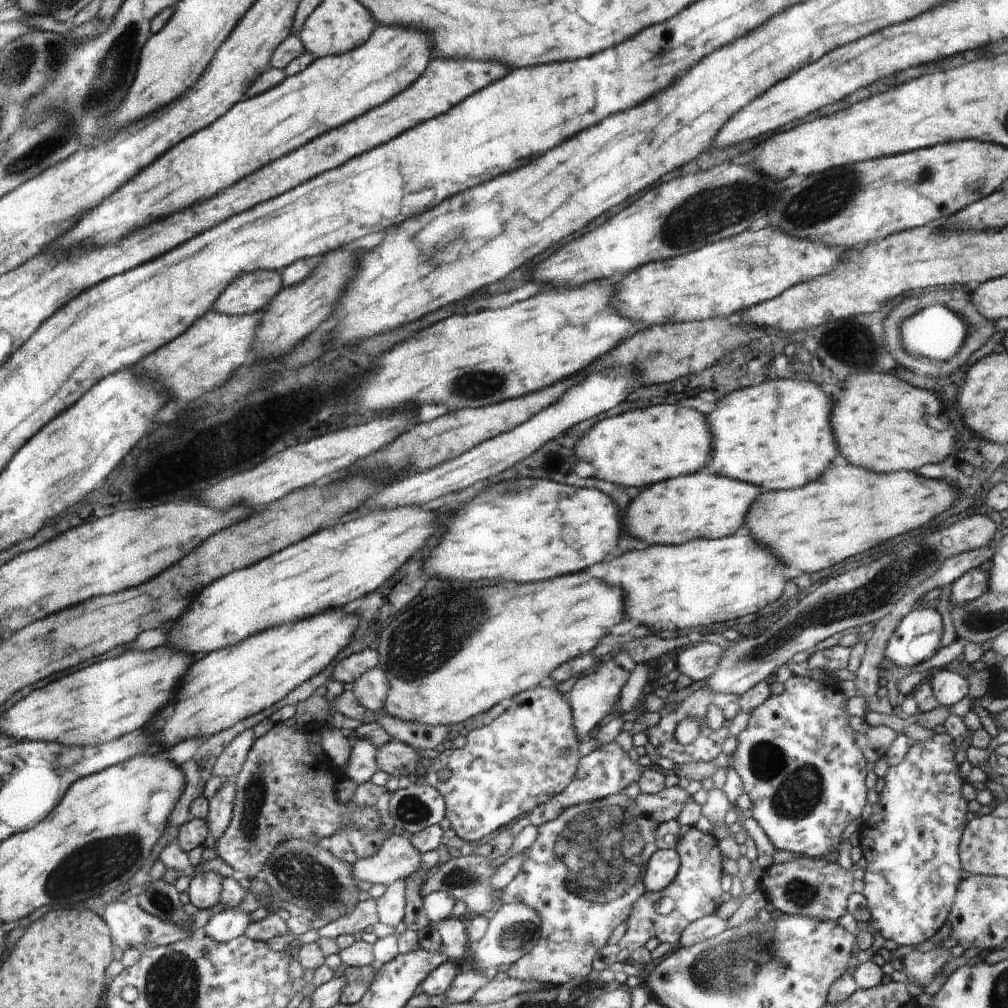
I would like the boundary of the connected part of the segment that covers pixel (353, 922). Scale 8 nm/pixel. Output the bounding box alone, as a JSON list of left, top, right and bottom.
[318,898,378,938]

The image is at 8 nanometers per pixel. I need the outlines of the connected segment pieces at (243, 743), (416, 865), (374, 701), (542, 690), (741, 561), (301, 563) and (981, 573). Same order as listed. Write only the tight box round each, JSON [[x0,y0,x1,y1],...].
[[213,730,255,781],[352,835,421,887],[353,666,389,712],[422,682,579,843],[604,534,789,633],[166,507,442,656],[950,568,990,604]]

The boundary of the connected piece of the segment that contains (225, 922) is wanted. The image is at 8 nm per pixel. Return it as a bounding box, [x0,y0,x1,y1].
[203,907,250,942]

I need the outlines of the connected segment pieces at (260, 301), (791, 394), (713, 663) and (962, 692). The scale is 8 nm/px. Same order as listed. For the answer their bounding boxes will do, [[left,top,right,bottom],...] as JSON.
[[212,271,283,317],[705,379,838,491],[677,642,722,682],[929,669,968,708]]

